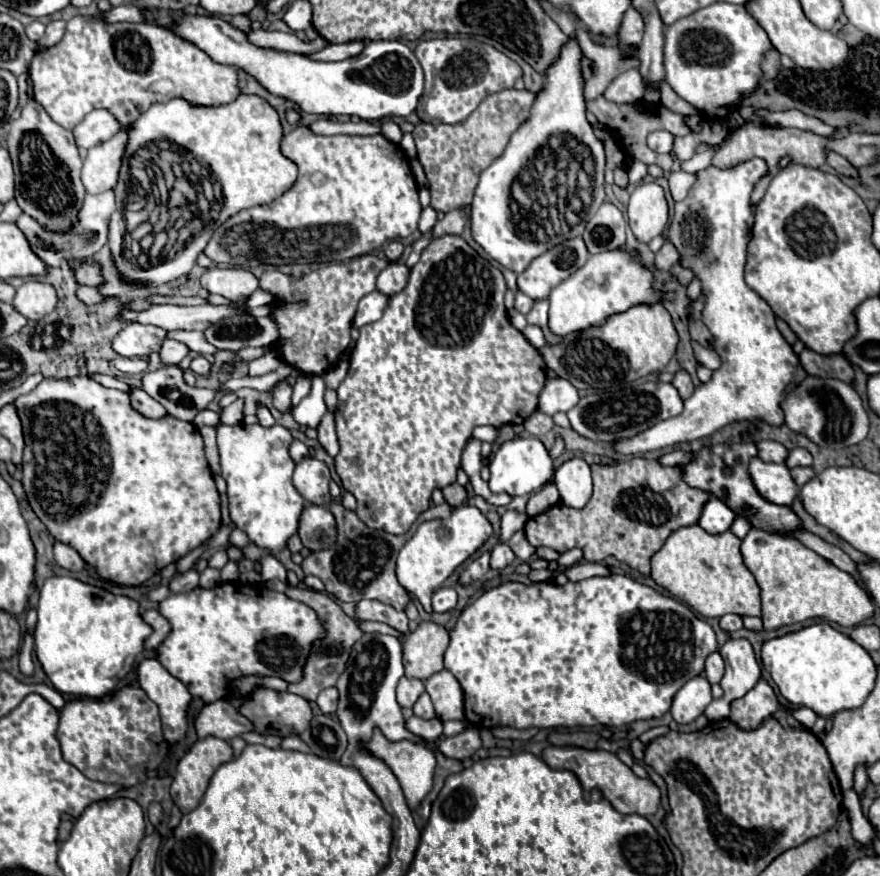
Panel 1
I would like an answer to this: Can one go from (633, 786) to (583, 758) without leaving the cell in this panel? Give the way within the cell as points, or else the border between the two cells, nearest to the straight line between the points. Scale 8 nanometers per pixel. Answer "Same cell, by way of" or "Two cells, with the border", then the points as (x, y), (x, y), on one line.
Same cell, by way of (614, 763)

